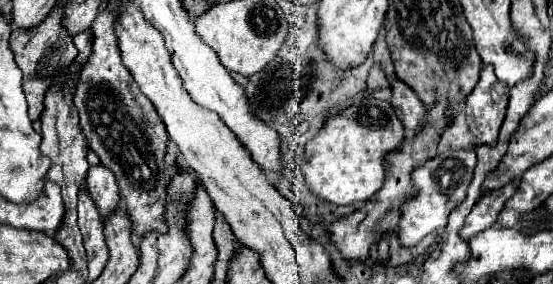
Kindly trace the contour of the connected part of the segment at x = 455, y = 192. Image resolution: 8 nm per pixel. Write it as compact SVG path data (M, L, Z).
M457 150L457 152L447 152L447 154L439 154L435 158L429 158L425 162L425 166L419 166L411 174L417 194L413 198L405 200L401 206L397 238L403 248L413 248L427 234L447 226L447 216L451 214L451 210L457 204L461 204L461 200L467 194L467 186L471 184L475 162L477 162L477 158L475 158L473 150Z

